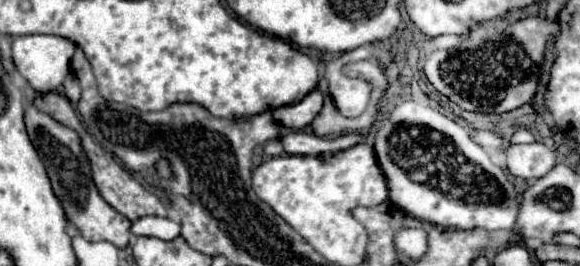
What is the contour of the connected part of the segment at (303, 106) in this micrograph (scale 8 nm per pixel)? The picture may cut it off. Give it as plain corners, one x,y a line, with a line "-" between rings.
311,91
297,103
277,107
273,111
273,117
283,127
301,129
301,123
313,123
313,119
321,111
321,107
323,107
323,95
319,95
319,91

